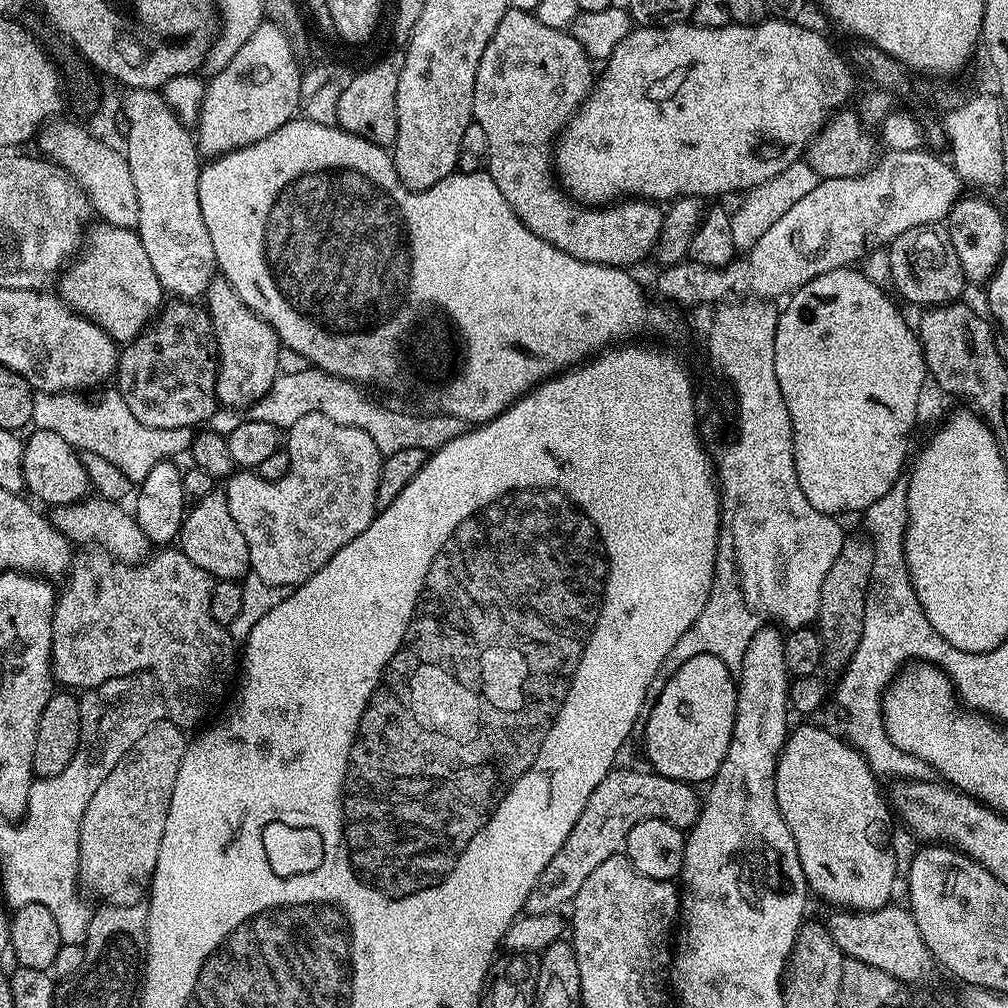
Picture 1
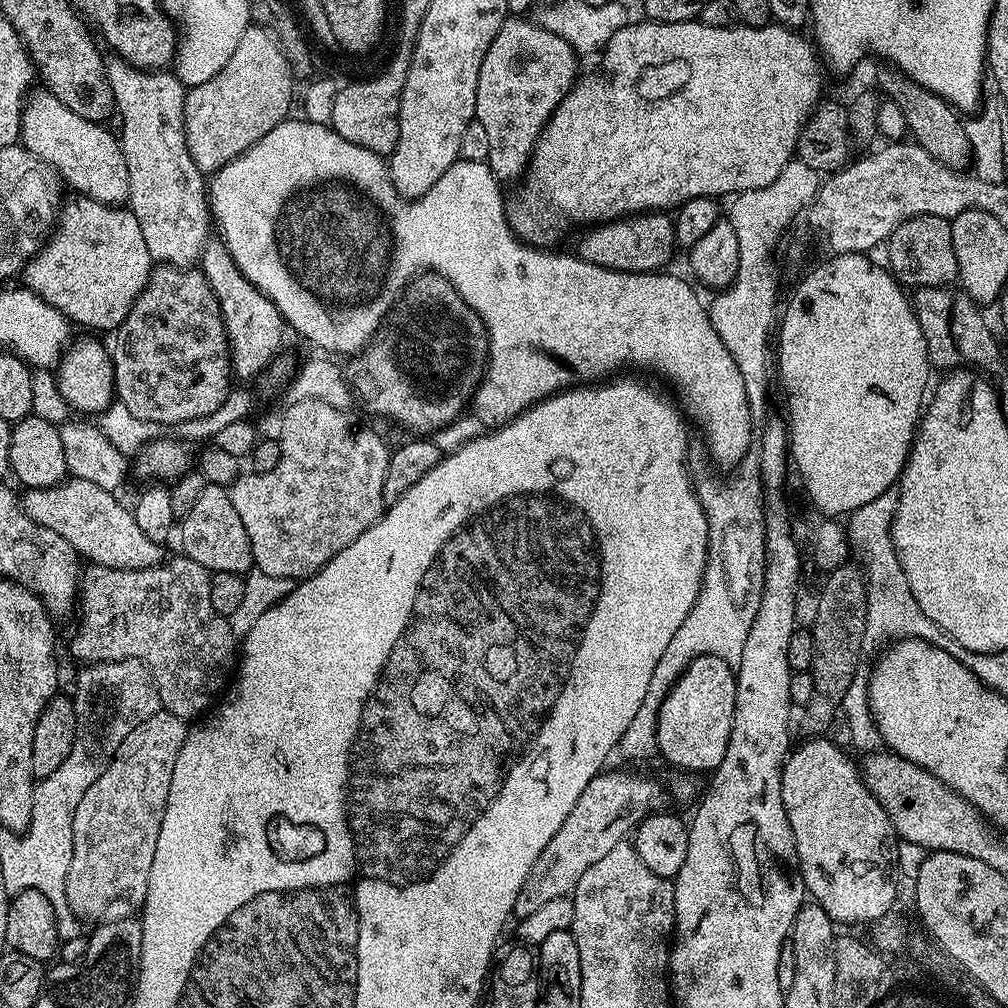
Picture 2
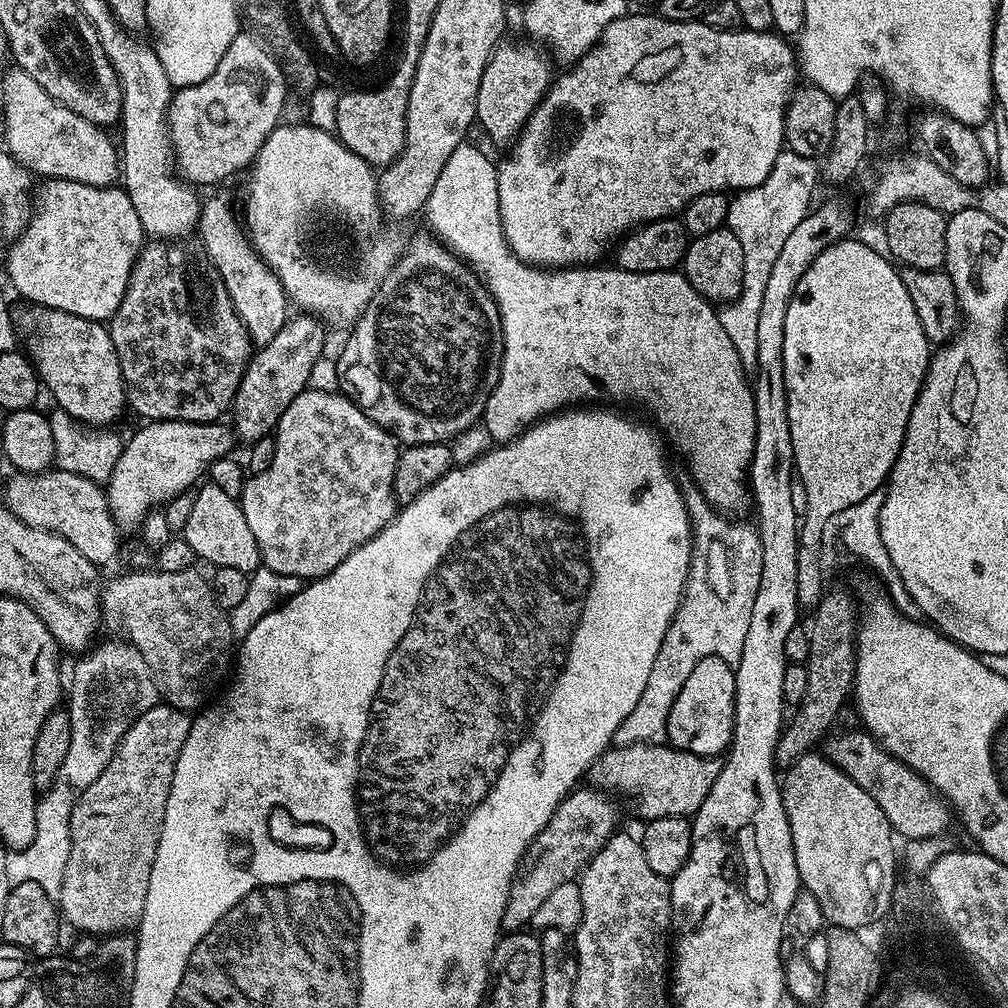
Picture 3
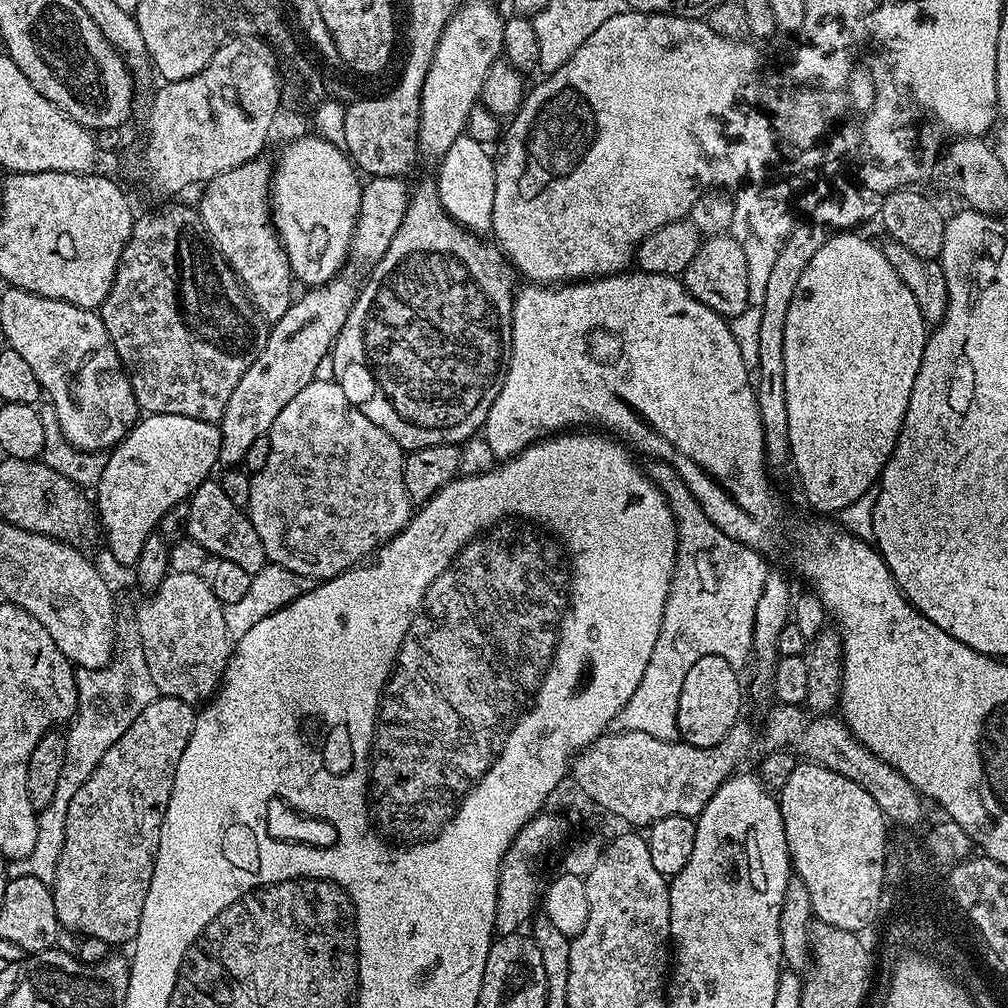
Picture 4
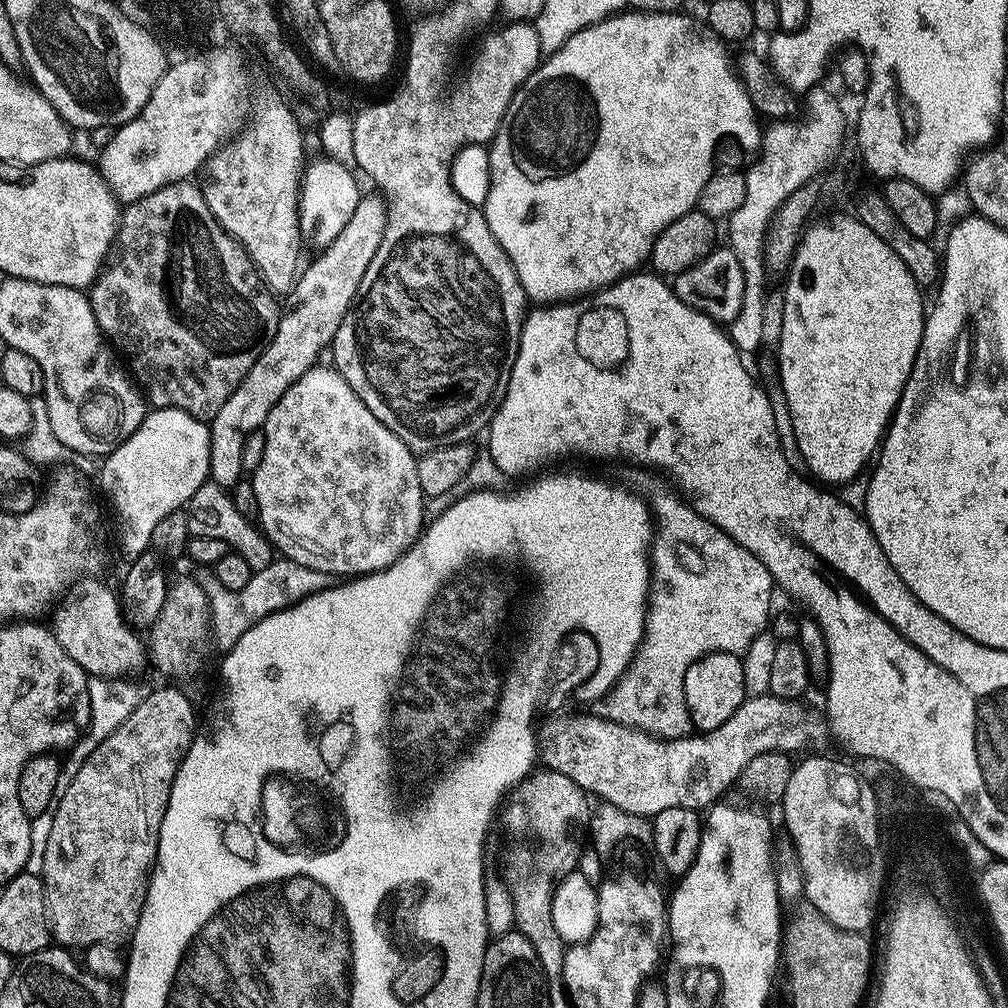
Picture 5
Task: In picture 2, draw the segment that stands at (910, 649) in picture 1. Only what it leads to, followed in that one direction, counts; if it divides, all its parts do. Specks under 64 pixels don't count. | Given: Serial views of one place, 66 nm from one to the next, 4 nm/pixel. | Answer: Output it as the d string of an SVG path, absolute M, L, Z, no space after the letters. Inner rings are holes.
M883 493L878 498L874 498L874 502L866 502L866 506L858 506L858 510L851 512L846 520L847 547L851 551L853 548L860 555L861 561L859 560L859 563L866 569L868 609L866 610L864 647L868 650L872 650L872 648L876 648L875 650L883 649L889 642L897 640L930 640L936 642L942 636L938 625L930 622L926 618L926 614L922 614L918 602L914 602L914 594L910 594L906 574L902 574L902 566L898 562L896 551L892 548L892 521L888 518L888 508L893 508L893 506L888 504L888 496Z

